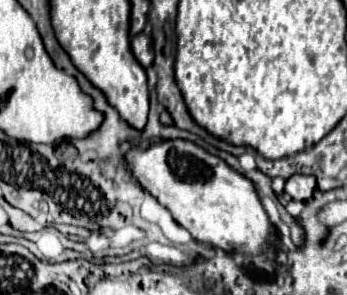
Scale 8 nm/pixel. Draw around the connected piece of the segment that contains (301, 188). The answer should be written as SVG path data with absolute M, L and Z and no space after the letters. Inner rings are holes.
M295 174L287 180L285 184L285 192L293 198L293 200L301 200L307 202L313 198L313 192L317 188L315 176L303 176L303 174Z

